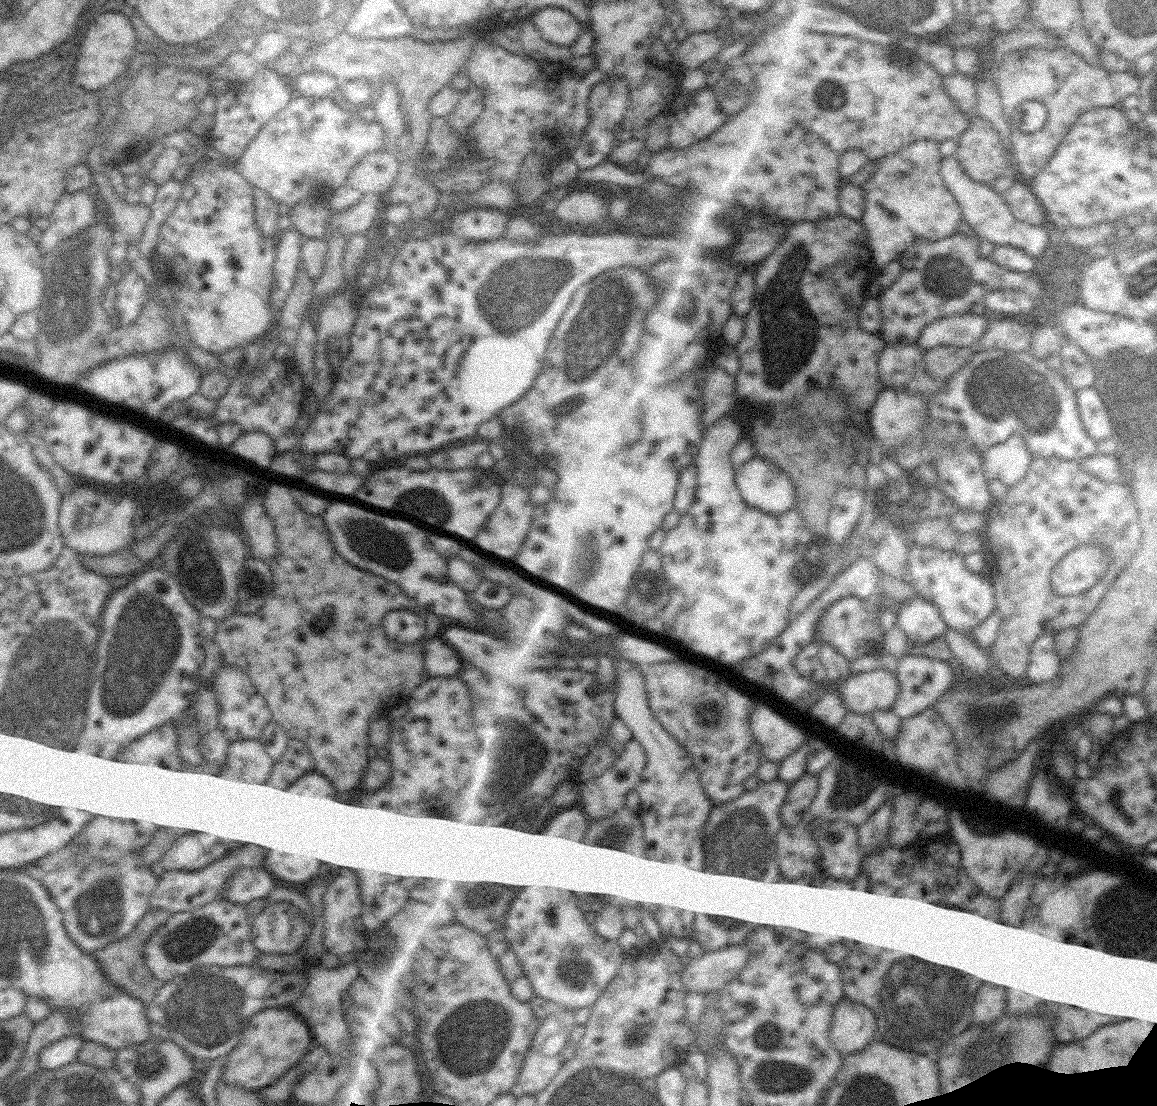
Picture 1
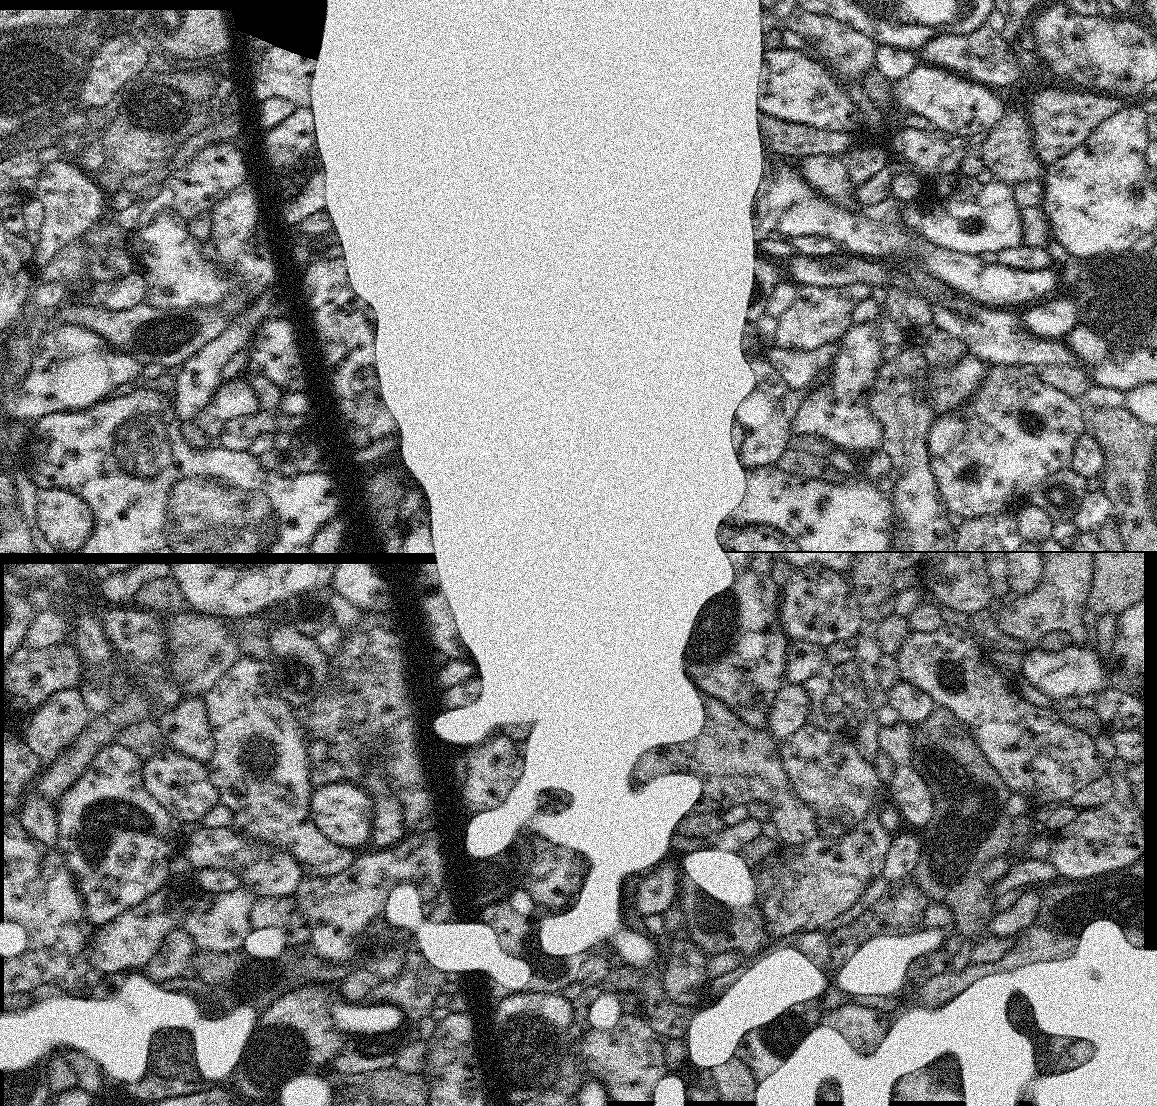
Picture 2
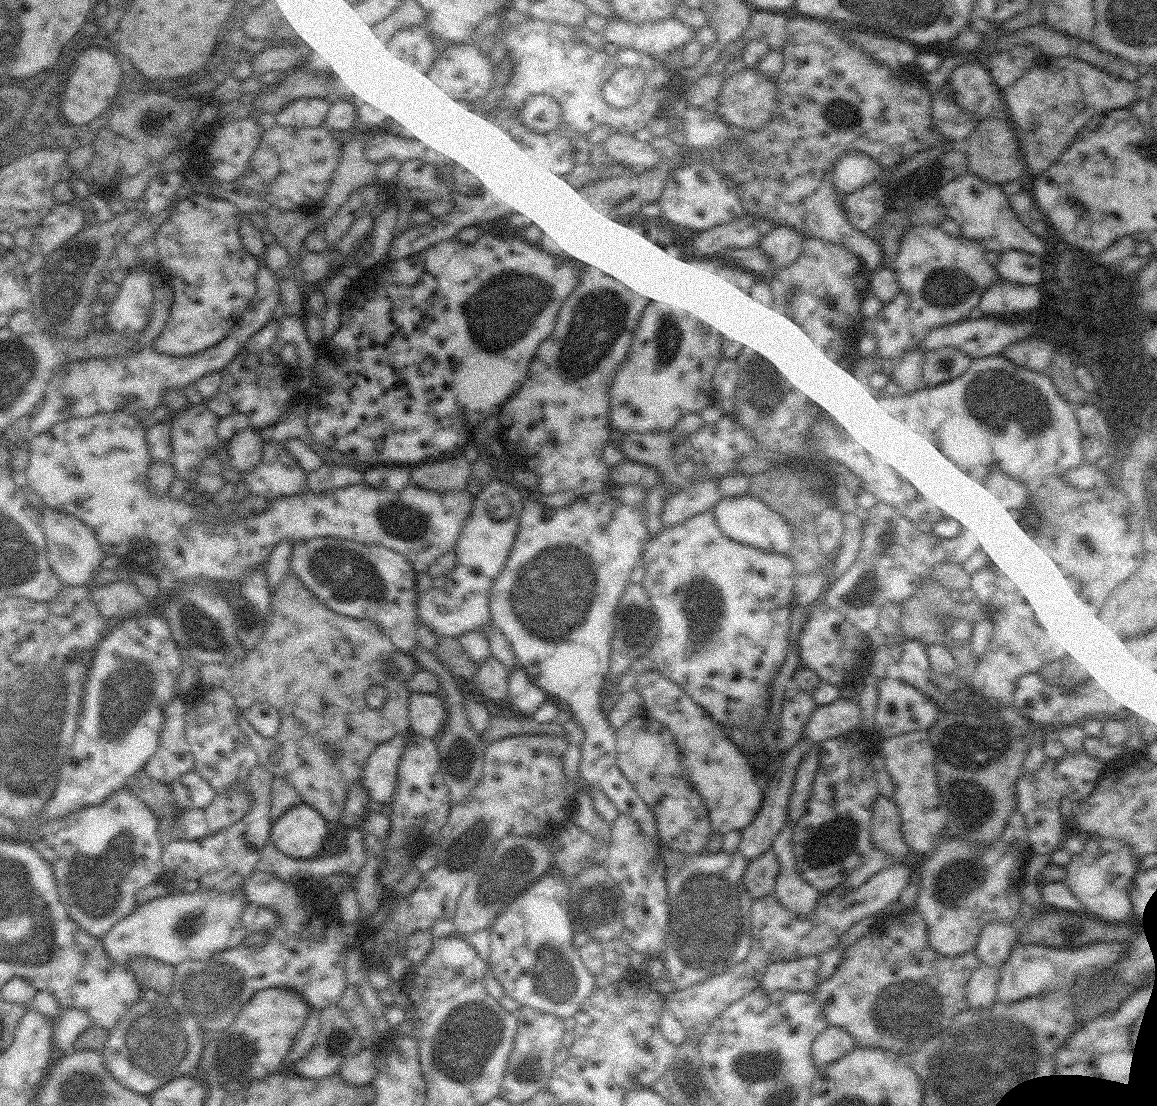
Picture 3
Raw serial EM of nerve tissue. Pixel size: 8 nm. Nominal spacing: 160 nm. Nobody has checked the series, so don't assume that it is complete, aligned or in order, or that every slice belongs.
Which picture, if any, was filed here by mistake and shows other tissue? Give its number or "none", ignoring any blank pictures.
none

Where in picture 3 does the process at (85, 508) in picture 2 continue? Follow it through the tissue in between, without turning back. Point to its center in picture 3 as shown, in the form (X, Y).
(75, 554)

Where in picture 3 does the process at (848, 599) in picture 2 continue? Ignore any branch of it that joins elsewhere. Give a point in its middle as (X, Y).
(840, 654)

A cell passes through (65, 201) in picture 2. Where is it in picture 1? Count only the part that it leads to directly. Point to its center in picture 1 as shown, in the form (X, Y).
(75, 212)

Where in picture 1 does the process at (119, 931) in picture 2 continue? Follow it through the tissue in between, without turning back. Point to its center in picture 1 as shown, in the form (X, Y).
(218, 934)

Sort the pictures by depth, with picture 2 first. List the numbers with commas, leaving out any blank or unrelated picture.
2, 3, 1

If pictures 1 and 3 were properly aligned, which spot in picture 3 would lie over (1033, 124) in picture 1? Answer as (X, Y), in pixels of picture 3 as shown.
(1039, 131)

